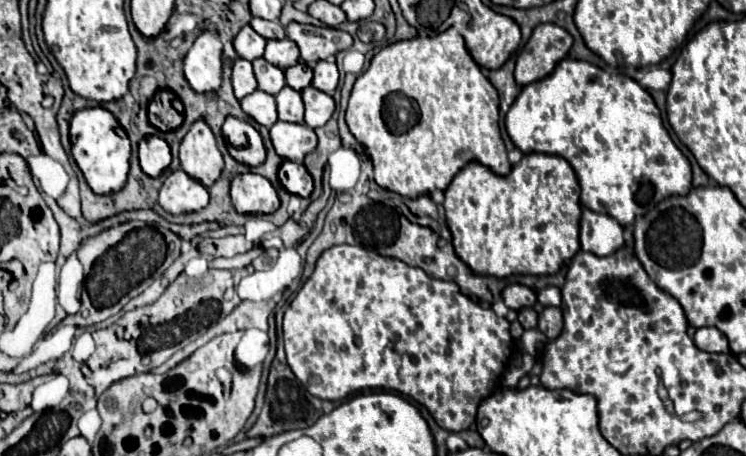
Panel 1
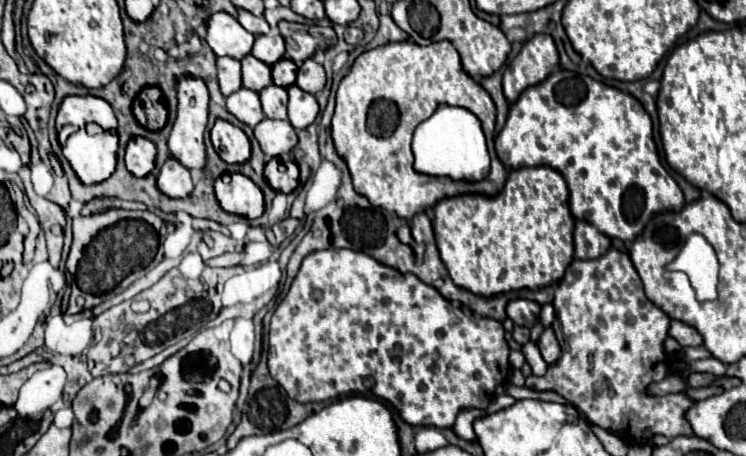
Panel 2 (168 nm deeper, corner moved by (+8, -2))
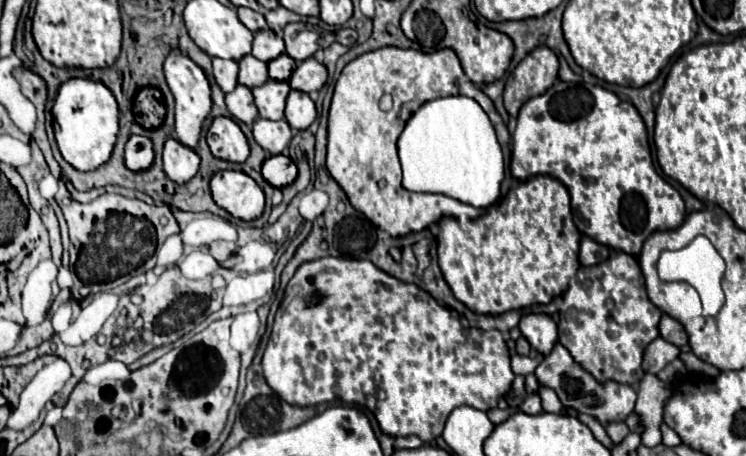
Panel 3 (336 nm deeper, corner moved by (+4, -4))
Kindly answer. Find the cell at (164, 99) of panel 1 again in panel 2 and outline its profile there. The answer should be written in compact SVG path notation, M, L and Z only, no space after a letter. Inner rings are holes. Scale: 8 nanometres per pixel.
M144 87L132 103L134 117L150 131L160 131L168 121L168 101L158 87Z

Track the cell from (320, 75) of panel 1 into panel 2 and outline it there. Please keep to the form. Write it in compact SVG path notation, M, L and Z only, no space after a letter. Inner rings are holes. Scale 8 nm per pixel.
M306 59L304 65L298 69L296 85L308 93L318 93L326 85L326 71L314 59Z

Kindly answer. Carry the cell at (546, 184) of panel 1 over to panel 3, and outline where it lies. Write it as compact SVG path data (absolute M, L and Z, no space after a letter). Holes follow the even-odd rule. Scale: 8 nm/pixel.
M536 175L512 189L496 207L490 207L466 227L452 217L444 217L438 235L438 265L452 289L454 297L478 315L502 315L506 311L524 309L536 303L550 303L568 289L570 279L580 267L578 247L580 231L572 219L568 189L548 175Z

